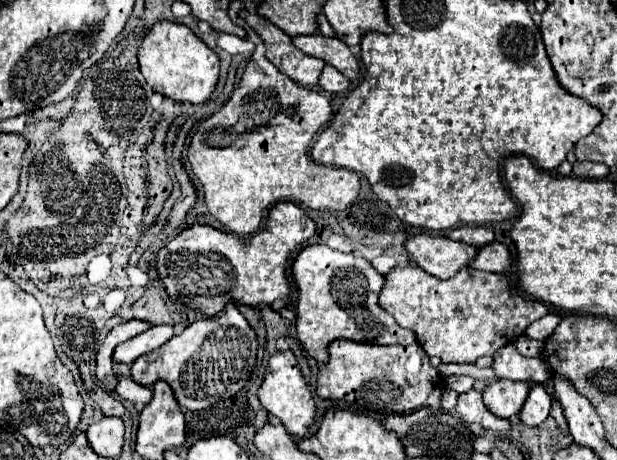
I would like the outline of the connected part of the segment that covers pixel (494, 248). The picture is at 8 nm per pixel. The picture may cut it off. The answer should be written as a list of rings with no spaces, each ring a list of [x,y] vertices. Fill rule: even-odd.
[[[490,242],[482,248],[478,248],[478,254],[472,262],[468,262],[470,268],[486,270],[486,272],[504,272],[510,266],[510,254],[508,248],[500,242]]]

